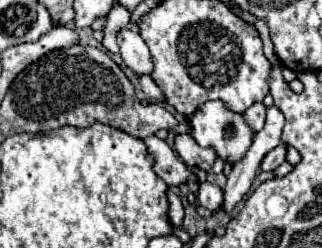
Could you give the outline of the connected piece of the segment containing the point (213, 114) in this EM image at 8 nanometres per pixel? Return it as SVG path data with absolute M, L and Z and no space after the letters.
M207 101L203 105L199 105L199 109L187 117L189 125L191 125L191 137L201 145L201 147L211 147L219 159L223 159L225 163L239 163L247 149L251 147L251 141L253 141L253 135L251 133L251 127L247 125L247 121L243 121L243 115L241 113L235 113L231 109L227 109L223 105L223 101Z

